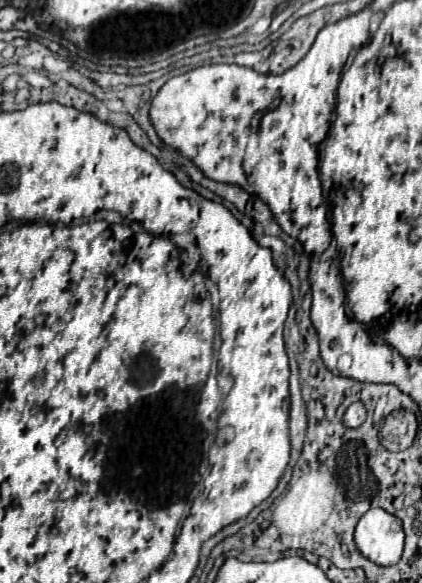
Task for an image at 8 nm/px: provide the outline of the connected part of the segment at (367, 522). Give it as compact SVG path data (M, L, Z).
M381 508L367 510L357 528L355 544L359 552L379 566L393 566L403 554L403 526L401 520Z

